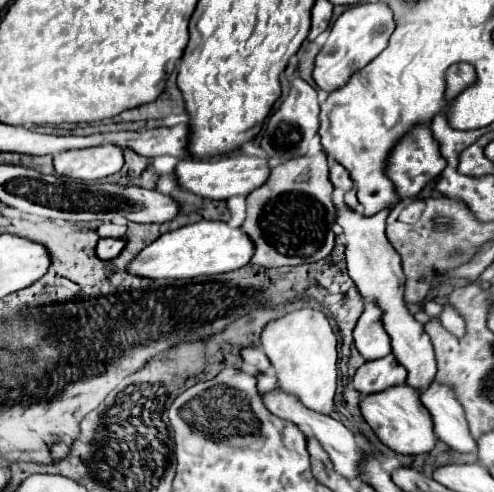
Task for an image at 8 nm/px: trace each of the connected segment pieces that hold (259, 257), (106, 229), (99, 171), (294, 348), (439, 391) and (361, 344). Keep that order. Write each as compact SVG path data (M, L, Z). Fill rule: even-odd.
M319 152L315 156L297 156L275 166L269 182L265 182L265 186L253 190L247 196L247 218L241 228L255 240L257 250L253 254L253 264L265 268L279 268L327 258L333 250L335 240L335 234L331 230L331 226L335 224L335 206L331 202L331 192L333 184L329 182L329 164L325 152Z
M105 222L97 228L99 238L123 238L125 236L127 226L125 224L113 224L113 222Z
M115 144L67 150L55 156L55 172L73 180L101 180L117 174L123 164L123 148Z
M303 308L295 310L265 326L261 334L263 352L267 354L279 388L295 396L305 408L333 416L333 396L337 388L337 338L323 312Z
M433 382L433 386L421 396L421 402L433 418L433 430L439 442L463 454L477 450L475 440L469 434L463 410L453 398L453 392L447 390L447 386L439 386L437 382Z
M365 300L365 310L357 320L357 326L353 330L355 348L365 360L377 360L391 352L389 334L381 320L381 308L373 304L371 300Z

